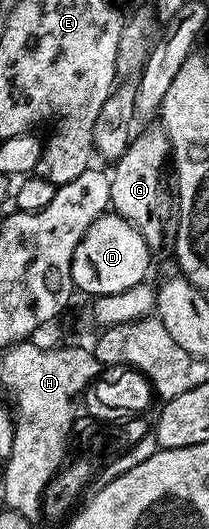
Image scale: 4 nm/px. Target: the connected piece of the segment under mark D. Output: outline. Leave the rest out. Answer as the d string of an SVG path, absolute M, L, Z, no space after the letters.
M115 213L99 215L74 249L72 286L77 292L85 291L88 297L122 293L149 278L148 254L148 242L130 221Z

